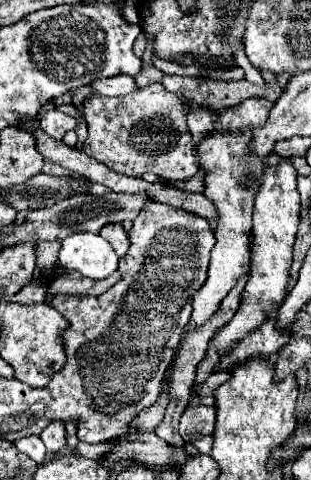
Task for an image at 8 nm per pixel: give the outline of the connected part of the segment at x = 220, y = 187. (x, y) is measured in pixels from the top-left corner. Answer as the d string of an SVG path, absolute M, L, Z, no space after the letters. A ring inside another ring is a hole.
M246 129L240 135L220 133L206 137L198 145L198 161L200 167L206 169L206 191L204 195L218 207L218 229L216 229L216 245L212 249L208 279L200 291L194 295L194 311L190 317L190 323L184 331L192 331L194 327L206 323L218 309L220 301L228 295L228 291L236 285L236 281L250 271L250 227L252 227L252 205L254 195L258 193L262 171L266 169L266 161L258 159L256 155L250 155L248 143L250 143L250 129Z

